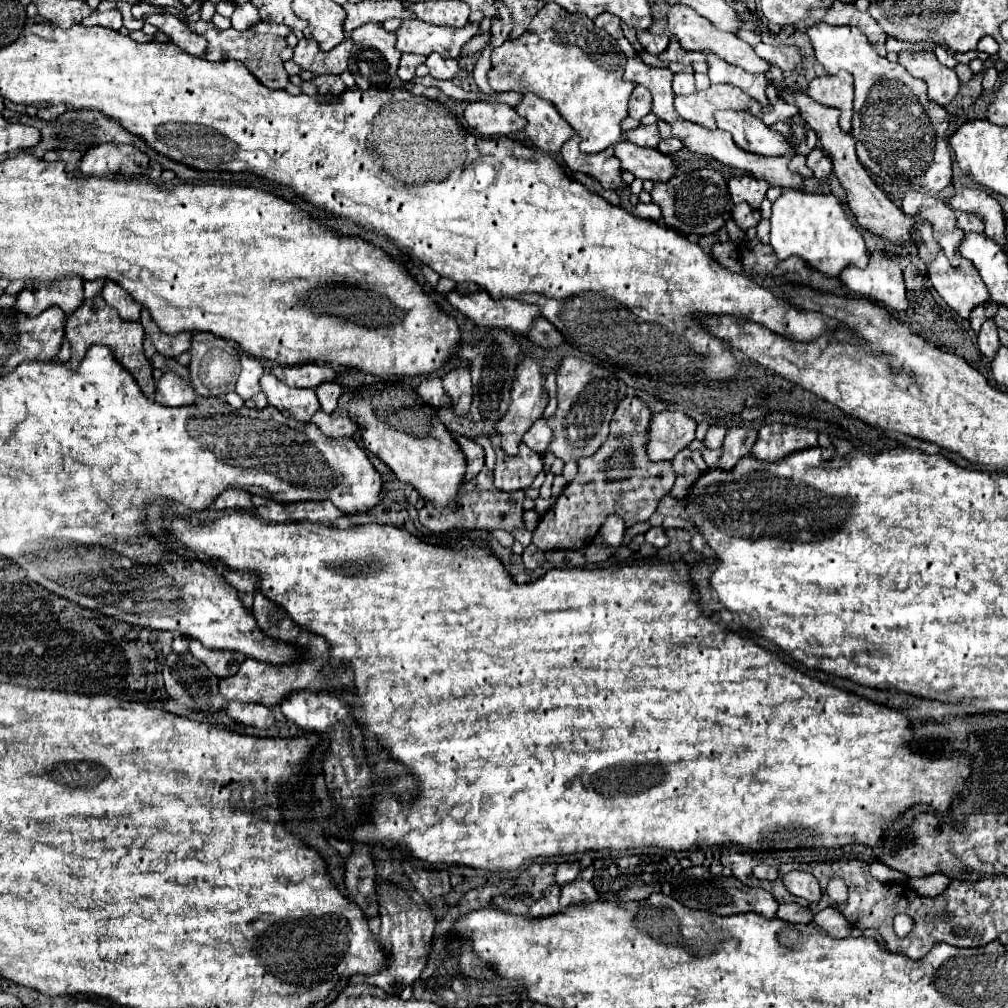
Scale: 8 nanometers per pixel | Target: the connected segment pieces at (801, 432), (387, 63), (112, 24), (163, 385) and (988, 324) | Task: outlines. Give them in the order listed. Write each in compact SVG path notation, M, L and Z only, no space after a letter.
M773 423L759 429L759 439L755 441L751 455L763 461L779 461L787 453L815 445L817 445L815 429L801 429L795 425Z
M365 23L365 25L361 25L359 29L355 29L351 33L351 39L355 43L355 49L351 51L349 71L353 73L359 89L379 87L379 85L397 77L397 67L399 67L401 53L395 49L395 33L385 31L381 23Z
M105 11L105 13L91 13L87 19L81 21L83 25L99 25L99 27L109 27L119 31L123 27L121 13L119 11Z
M165 373L155 383L155 401L167 407L183 407L195 401L195 391L189 383L183 383L177 375Z
M985 319L979 331L979 349L987 359L993 359L995 351L999 349L999 337L997 337L997 327L993 319Z

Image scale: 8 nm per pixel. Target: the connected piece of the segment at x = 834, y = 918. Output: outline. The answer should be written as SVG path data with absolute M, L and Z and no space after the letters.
M827 907L827 909L823 909L823 911L819 911L817 913L817 925L825 931L825 933L829 933L831 937L849 937L851 935L851 925L847 923L847 919L843 919L843 915L837 911L837 909L833 909L833 907Z

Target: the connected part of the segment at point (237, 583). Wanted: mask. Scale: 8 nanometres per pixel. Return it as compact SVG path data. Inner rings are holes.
M223 567L221 577L237 589L243 607L245 609L251 609L253 607L253 595L255 595L255 583L257 583L255 575L245 573L245 571L231 571L231 569Z

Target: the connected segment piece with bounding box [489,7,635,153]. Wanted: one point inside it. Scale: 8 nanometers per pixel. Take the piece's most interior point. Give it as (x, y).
(579, 68)

